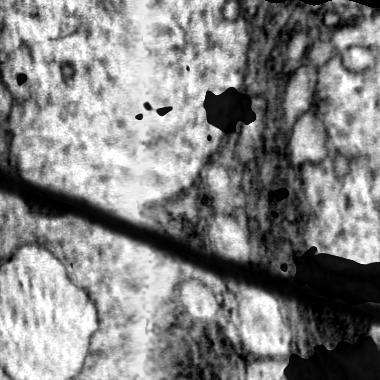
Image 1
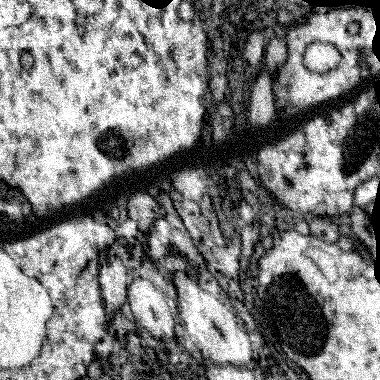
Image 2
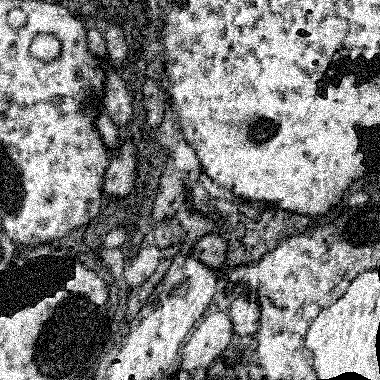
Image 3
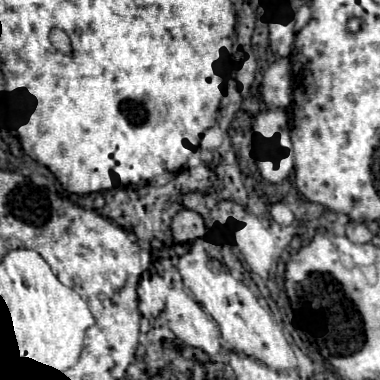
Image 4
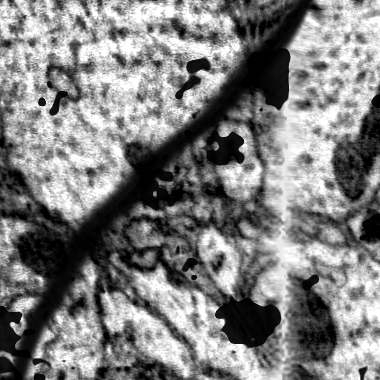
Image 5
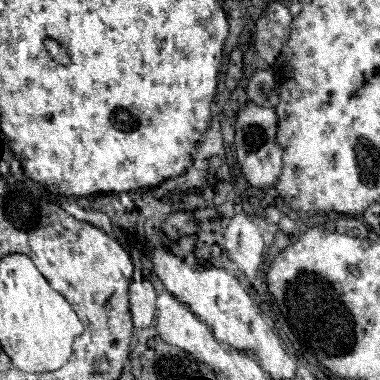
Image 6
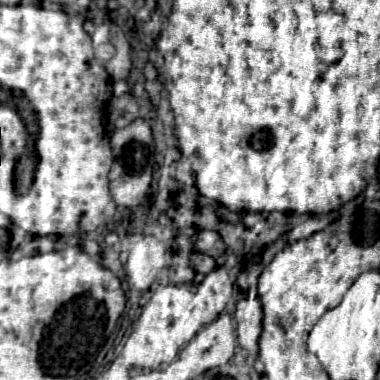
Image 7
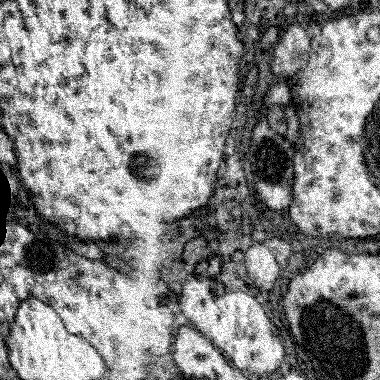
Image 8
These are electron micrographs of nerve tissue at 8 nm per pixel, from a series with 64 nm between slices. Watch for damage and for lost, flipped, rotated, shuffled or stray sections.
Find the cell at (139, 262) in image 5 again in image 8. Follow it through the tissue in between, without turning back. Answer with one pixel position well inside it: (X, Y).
(212, 268)

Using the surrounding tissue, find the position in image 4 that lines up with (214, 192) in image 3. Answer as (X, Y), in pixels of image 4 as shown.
(183, 169)

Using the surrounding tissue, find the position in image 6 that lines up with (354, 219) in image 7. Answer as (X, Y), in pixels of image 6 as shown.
(33, 203)

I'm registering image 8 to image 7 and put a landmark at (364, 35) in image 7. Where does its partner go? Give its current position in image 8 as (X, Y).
(38, 62)

